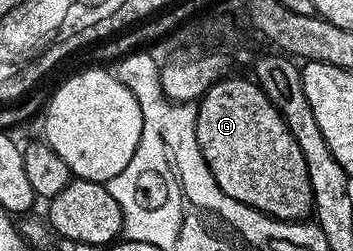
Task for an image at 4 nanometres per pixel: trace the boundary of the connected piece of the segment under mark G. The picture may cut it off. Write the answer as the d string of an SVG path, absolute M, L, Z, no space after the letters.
M252 78L221 79L197 103L197 140L199 149L223 193L235 197L248 207L254 207L272 219L282 219L288 223L300 223L310 218L313 209L313 190L307 177L307 161L295 145L295 137L287 129L283 117L271 105L263 89Z

